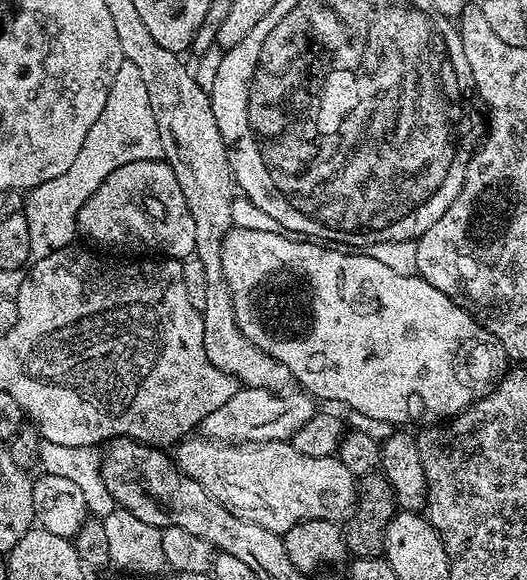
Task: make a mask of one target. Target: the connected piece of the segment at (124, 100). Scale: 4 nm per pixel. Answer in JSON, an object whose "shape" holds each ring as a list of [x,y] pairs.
{"shape":[[[124,61],[110,87],[104,113],[100,113],[96,125],[88,129],[88,137],[84,137],[76,161],[72,161],[72,166],[60,173],[60,177],[52,177],[52,181],[44,181],[44,185],[31,187],[25,196],[24,214],[28,233],[32,236],[31,256],[42,259],[48,253],[71,246],[78,235],[80,209],[84,209],[84,201],[100,189],[104,177],[116,173],[120,165],[145,159],[162,159],[156,117],[152,117],[152,105],[148,105],[148,92],[144,90],[144,81],[140,81],[136,65]]]}

